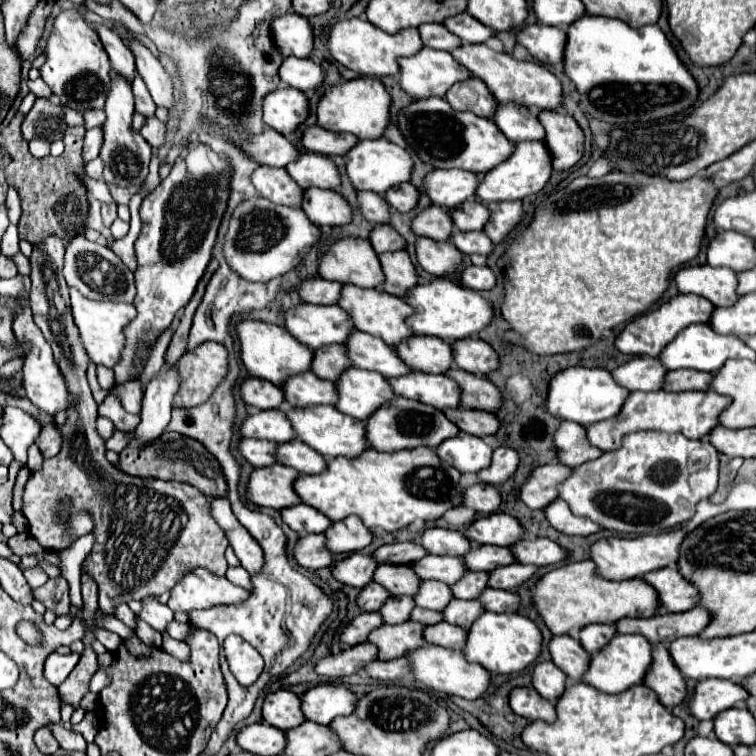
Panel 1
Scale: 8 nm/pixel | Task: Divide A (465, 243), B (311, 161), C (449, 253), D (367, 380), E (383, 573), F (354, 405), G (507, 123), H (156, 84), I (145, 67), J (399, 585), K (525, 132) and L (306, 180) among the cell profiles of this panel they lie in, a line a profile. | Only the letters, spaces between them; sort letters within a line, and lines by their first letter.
A
B L
C
D F
E J
G K
H I

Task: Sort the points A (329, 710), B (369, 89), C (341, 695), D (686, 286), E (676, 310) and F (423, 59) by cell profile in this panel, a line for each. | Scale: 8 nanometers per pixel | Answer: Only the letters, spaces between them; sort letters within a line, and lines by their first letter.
A C
B
D
E
F

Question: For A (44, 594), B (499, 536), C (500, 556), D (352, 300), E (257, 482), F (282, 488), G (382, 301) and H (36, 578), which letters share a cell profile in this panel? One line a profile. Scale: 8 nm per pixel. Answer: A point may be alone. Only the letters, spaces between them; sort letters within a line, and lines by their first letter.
A
B
C
D G
E F
H

